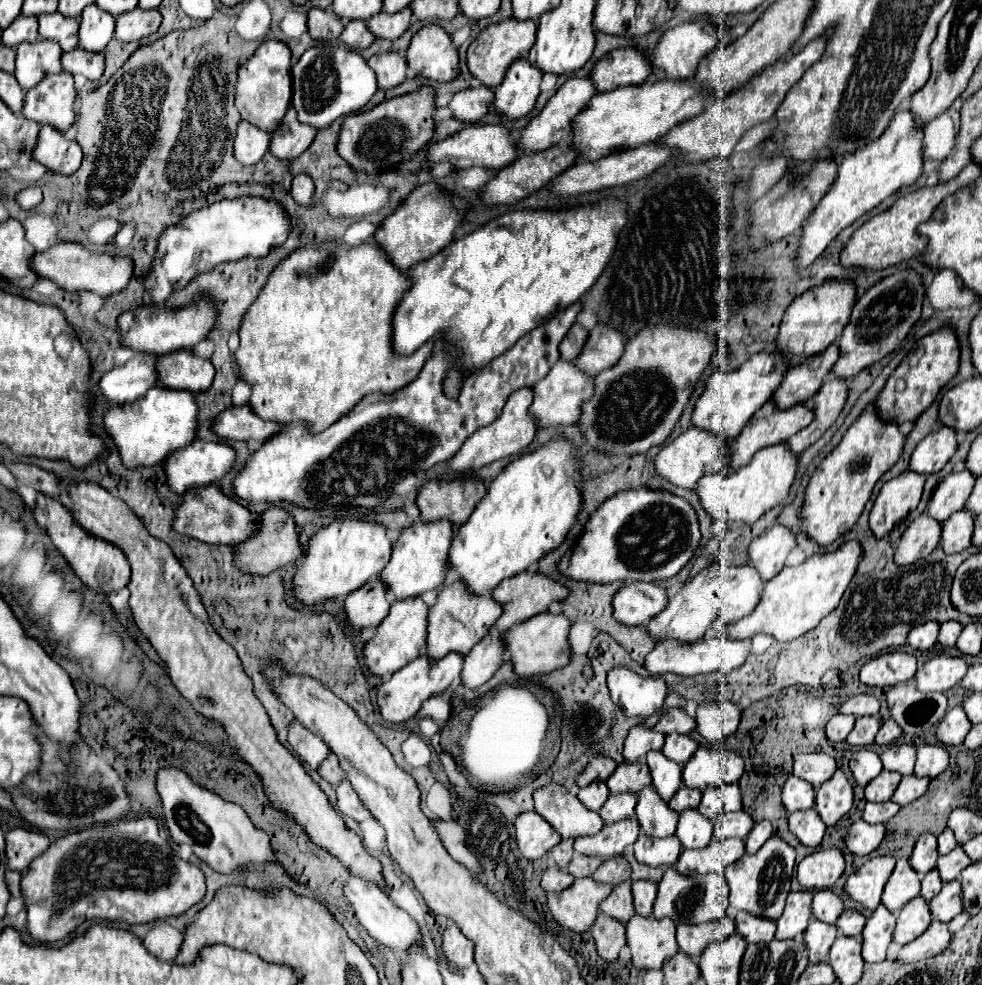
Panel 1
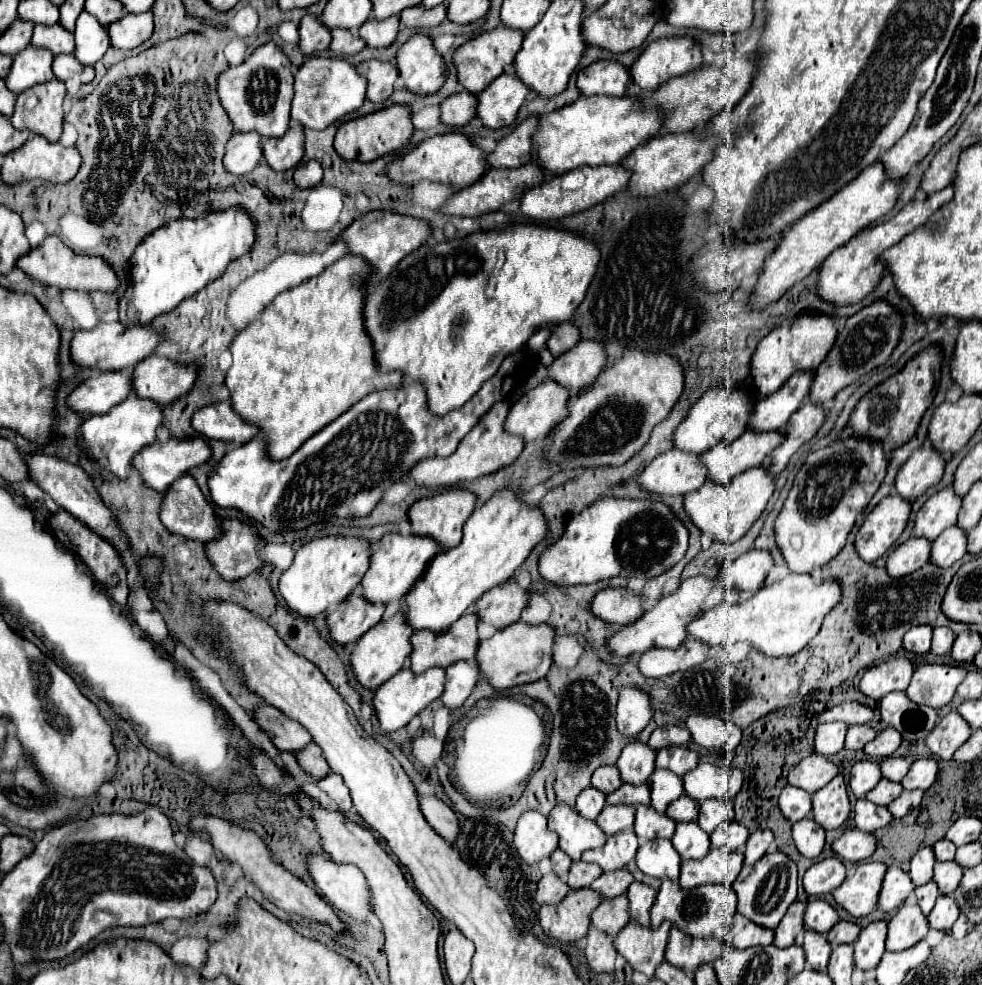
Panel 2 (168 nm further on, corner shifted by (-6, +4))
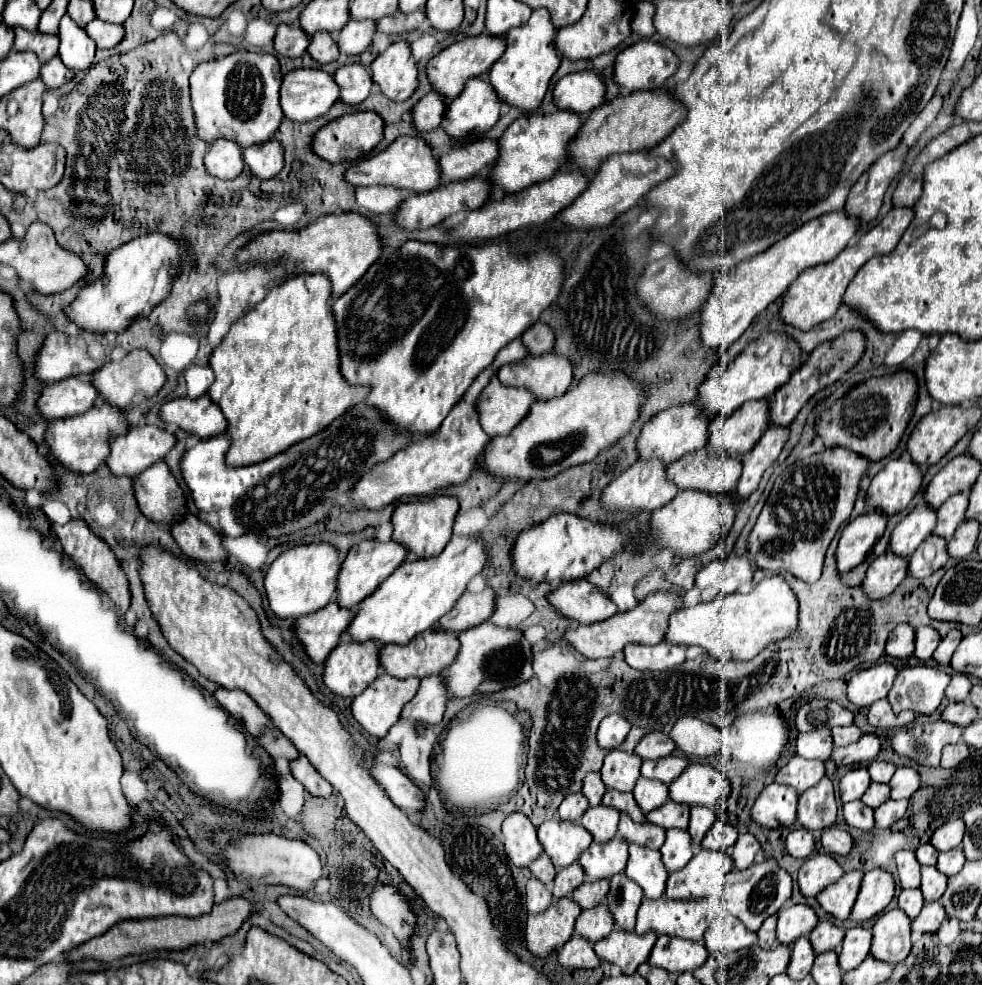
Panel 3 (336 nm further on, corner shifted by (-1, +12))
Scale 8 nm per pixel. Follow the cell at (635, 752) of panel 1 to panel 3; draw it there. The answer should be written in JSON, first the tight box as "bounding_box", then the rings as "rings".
{"bounding_box":[600,749,642,793],"rings":[[[612,749],[604,757],[600,775],[608,789],[626,793],[626,791],[632,791],[632,787],[636,785],[640,777],[640,765],[642,765],[642,759],[636,757],[634,753]]]}

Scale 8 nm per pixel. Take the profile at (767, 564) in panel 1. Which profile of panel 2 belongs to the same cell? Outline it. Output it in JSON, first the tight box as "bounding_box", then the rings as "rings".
{"bounding_box":[719,549,773,593],"rings":[[[751,549],[749,553],[735,559],[729,567],[723,565],[719,581],[729,589],[737,587],[747,593],[755,593],[765,585],[767,573],[773,569],[773,555],[765,549]]]}

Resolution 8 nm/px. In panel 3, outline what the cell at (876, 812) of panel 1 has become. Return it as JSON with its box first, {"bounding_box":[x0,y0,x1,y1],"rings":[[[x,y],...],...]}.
{"bounding_box":[842,801,874,831],"rings":[[[862,801],[846,803],[842,813],[844,813],[844,821],[848,827],[862,829],[862,831],[870,831],[874,827],[874,809],[866,807]]]}

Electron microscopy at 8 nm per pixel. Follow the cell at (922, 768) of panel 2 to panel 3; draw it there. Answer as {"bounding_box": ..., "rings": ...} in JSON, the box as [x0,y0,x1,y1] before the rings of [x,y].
{"bounding_box":[888,767,920,799],"rings":[[[898,767],[888,785],[892,799],[910,799],[920,787],[920,777],[914,767]]]}

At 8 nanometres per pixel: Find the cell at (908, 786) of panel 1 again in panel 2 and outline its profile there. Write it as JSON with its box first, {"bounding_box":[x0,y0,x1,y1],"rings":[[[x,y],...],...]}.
{"bounding_box":[887,791,923,817],"rings":[[[903,791],[893,803],[887,805],[887,809],[893,813],[893,817],[903,817],[905,813],[909,813],[913,807],[917,807],[923,799],[923,791]]]}

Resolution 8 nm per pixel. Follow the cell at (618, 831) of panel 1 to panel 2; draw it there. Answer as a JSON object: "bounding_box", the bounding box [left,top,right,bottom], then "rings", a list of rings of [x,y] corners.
{"bounding_box":[581,829,637,871],"rings":[[[629,829],[607,837],[607,843],[603,847],[585,851],[581,859],[599,863],[603,871],[613,871],[613,869],[627,867],[627,863],[635,857],[635,851],[637,851],[637,835],[633,835],[633,829]]]}

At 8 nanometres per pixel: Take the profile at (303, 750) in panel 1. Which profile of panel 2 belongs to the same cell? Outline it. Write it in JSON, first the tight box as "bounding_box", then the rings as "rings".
{"bounding_box":[255,705,311,751],"rings":[[[261,705],[255,711],[255,719],[261,729],[267,731],[273,745],[283,751],[301,751],[301,747],[307,747],[311,743],[311,735],[305,733],[299,723],[293,723],[287,715],[281,715],[271,705]]]}

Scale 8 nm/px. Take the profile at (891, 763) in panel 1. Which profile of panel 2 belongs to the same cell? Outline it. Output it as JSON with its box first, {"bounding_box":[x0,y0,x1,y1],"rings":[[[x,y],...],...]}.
{"bounding_box":[881,757,909,781],"rings":[[[889,757],[889,759],[881,759],[881,773],[885,779],[891,781],[901,781],[905,777],[905,773],[909,773],[909,759],[907,757]]]}

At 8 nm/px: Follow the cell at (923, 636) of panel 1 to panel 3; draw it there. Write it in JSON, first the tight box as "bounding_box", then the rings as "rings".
{"bounding_box":[884,623,914,659],"rings":[[[908,623],[898,625],[888,637],[884,653],[894,659],[908,659],[914,653],[914,629]]]}

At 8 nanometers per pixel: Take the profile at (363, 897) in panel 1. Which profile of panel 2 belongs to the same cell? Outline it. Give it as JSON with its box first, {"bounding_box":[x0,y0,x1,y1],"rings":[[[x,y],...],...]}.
{"bounding_box":[307,855,375,923],"rings":[[[309,855],[307,867],[315,885],[331,905],[363,923],[375,917],[373,907],[369,907],[369,887],[365,887],[365,875],[361,875],[357,867],[339,865],[317,855]]]}

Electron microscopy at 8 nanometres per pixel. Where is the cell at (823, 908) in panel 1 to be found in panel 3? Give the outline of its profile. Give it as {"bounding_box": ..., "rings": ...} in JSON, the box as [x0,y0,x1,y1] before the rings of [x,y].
{"bounding_box":[776,905,818,945],"rings":[[[792,905],[792,907],[782,909],[778,913],[776,939],[782,945],[790,945],[790,941],[796,941],[798,937],[810,935],[810,931],[816,927],[816,923],[818,923],[818,917],[812,907]]]}

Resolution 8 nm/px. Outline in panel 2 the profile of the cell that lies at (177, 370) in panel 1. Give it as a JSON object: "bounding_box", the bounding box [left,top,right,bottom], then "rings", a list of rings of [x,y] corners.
{"bounding_box":[133,355,197,405],"rings":[[[161,355],[143,359],[133,373],[135,393],[165,405],[179,399],[181,395],[187,395],[195,381],[197,371],[193,371],[193,367],[185,367],[185,363],[177,363]]]}

